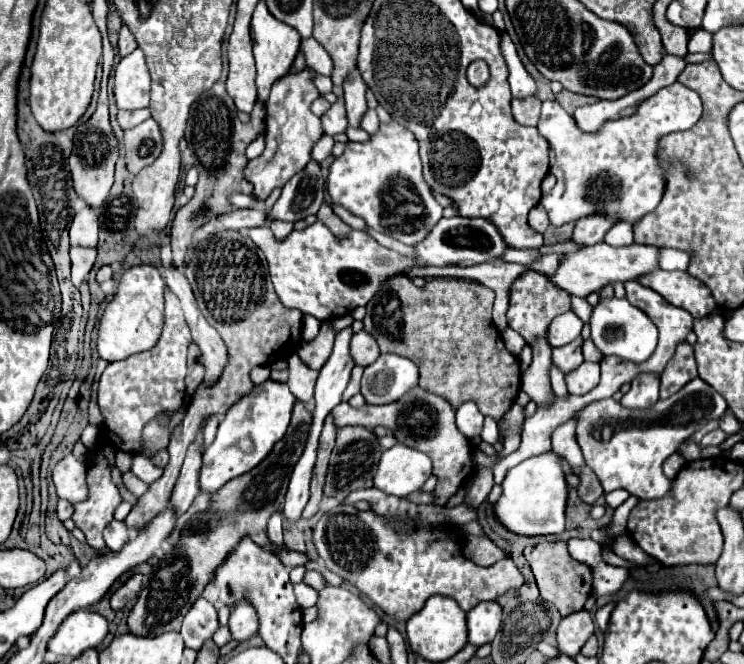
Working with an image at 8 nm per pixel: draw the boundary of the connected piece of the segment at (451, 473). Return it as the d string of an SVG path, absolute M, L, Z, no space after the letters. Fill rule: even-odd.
M419 386L415 390L409 390L403 398L383 404L383 406L371 406L365 404L363 408L353 408L347 402L341 402L337 408L331 412L335 426L365 426L365 428L375 428L383 426L387 428L399 444L411 446L423 454L427 454L433 462L433 476L437 476L437 486L433 492L433 504L435 506L445 506L451 496L463 488L471 476L475 476L475 462L473 462L473 444L457 430L455 426L455 408L447 398L439 398L437 394L431 394ZM409 436L413 438L427 438L431 442L405 442Z

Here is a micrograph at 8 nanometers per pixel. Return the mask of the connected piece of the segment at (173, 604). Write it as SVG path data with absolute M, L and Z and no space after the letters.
M297 402L293 408L293 420L283 440L279 440L273 452L251 472L233 478L211 496L211 506L205 512L195 514L191 522L181 532L181 540L175 544L173 552L165 554L149 576L149 584L137 596L135 606L129 612L129 632L139 636L159 636L165 632L181 630L183 616L189 606L201 596L203 588L211 582L211 574L215 574L217 566L223 564L223 558L235 550L241 538L251 538L259 546L269 546L267 538L267 520L275 514L285 500L285 492L289 486L289 476L299 460L303 446L307 442L307 432L311 426L311 412Z

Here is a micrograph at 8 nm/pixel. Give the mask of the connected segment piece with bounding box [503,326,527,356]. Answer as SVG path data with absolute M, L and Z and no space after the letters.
M509 326L503 330L503 340L505 340L505 346L515 354L519 356L521 350L527 346L527 342L523 342L523 338L519 334L515 334L515 330L511 330Z

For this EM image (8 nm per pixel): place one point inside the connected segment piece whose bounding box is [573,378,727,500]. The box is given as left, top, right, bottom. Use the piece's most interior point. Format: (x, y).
(613, 439)

